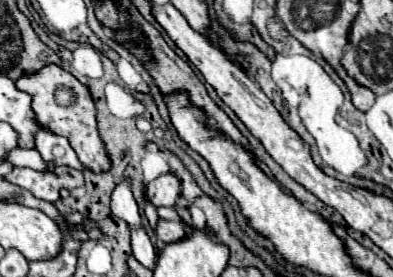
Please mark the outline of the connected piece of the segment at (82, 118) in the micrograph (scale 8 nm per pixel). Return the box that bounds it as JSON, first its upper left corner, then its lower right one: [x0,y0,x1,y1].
[16,66,110,172]

